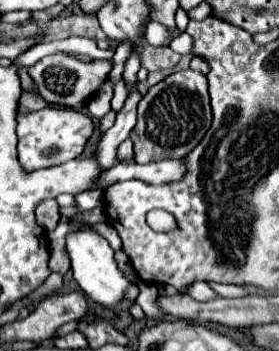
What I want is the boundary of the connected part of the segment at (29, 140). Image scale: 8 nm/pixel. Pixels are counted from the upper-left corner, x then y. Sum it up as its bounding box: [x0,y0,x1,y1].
[16,107,94,171]

